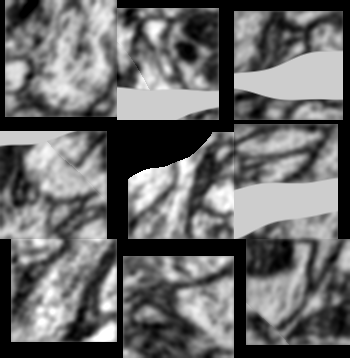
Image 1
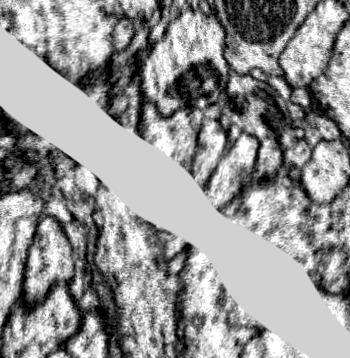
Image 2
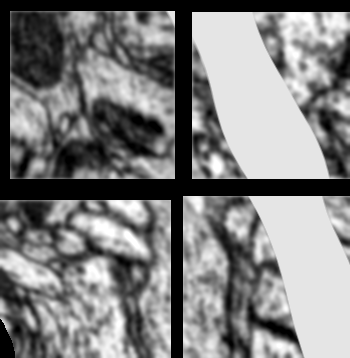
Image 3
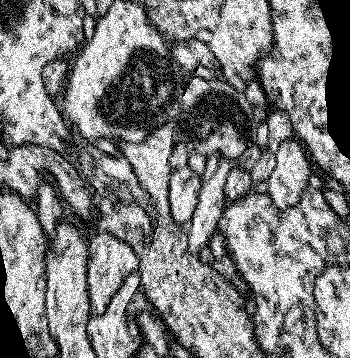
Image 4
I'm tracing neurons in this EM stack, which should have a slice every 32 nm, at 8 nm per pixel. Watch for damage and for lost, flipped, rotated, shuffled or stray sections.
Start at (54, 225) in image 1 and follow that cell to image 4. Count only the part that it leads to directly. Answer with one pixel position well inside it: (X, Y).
(103, 3)

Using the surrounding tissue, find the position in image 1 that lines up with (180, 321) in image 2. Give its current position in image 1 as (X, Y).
(16, 297)

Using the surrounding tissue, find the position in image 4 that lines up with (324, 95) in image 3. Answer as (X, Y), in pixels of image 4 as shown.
(29, 150)

